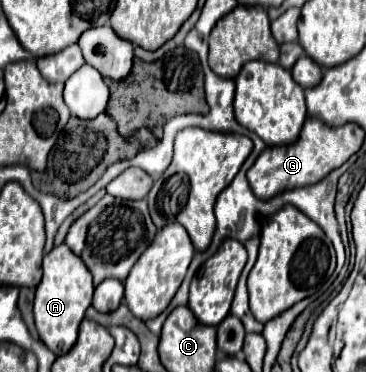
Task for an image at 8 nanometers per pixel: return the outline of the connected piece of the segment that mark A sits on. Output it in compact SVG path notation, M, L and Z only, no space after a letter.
M65 243L53 247L43 257L43 279L35 291L33 313L41 341L55 355L63 355L75 345L79 323L83 321L85 311L91 305L91 297L93 297L93 277L87 271L83 259L79 259Z

